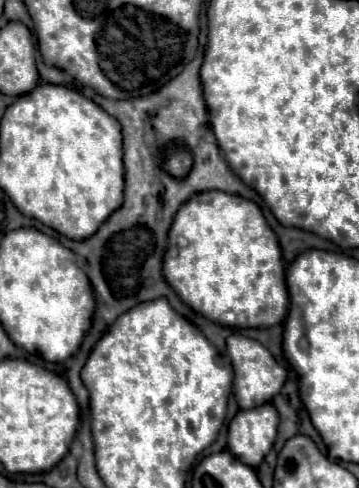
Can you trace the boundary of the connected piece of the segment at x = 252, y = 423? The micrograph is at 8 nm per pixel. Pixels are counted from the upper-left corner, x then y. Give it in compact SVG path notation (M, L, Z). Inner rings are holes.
M273 404L239 410L227 426L229 452L247 466L257 468L275 442L277 424L279 416Z

